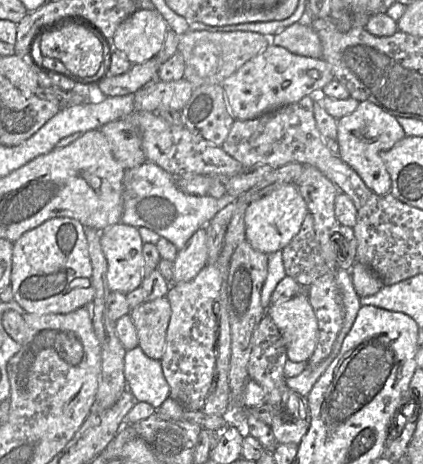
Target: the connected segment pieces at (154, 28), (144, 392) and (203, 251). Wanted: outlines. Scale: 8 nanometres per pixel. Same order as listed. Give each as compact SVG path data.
M139 9L124 20L114 37L114 50L123 53L132 64L156 57L162 49L168 24L156 9Z
M138 346L125 353L124 375L128 391L136 401L158 409L170 396L161 361L148 357Z
M202 227L178 251L173 261L172 284L191 281L207 265L207 261L207 231Z

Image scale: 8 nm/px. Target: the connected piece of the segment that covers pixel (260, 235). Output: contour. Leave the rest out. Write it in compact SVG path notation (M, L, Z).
M284 184L248 206L245 214L245 239L254 249L267 255L282 251L298 234L307 214L307 204L296 185Z

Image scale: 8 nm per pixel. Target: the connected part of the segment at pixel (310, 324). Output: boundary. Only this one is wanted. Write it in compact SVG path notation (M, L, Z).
M305 292L267 309L278 327L292 362L307 362L314 353L319 336L318 320Z

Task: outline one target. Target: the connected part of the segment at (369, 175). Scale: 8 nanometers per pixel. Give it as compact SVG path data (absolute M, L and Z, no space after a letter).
M362 101L354 112L337 121L339 157L348 164L376 195L391 191L391 177L381 158L381 152L391 149L406 134L395 116L385 112L376 104Z

